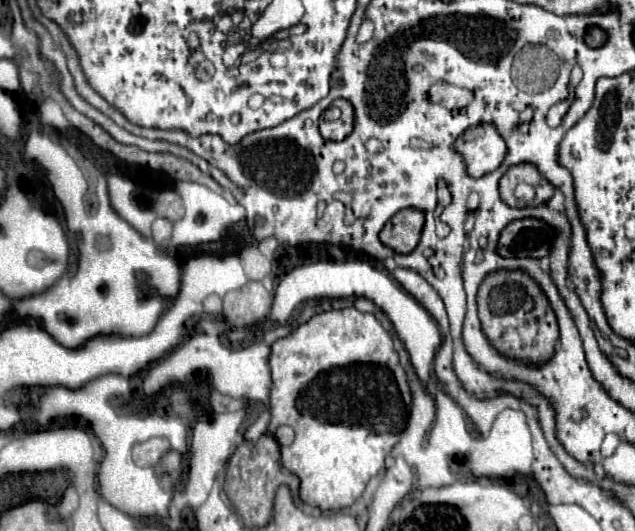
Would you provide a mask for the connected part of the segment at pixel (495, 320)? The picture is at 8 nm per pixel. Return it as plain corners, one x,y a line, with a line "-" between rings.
500,270
490,274
478,288
478,318
482,322
484,336
500,356
530,366
542,366
554,356
558,342
556,316
546,294
524,272

